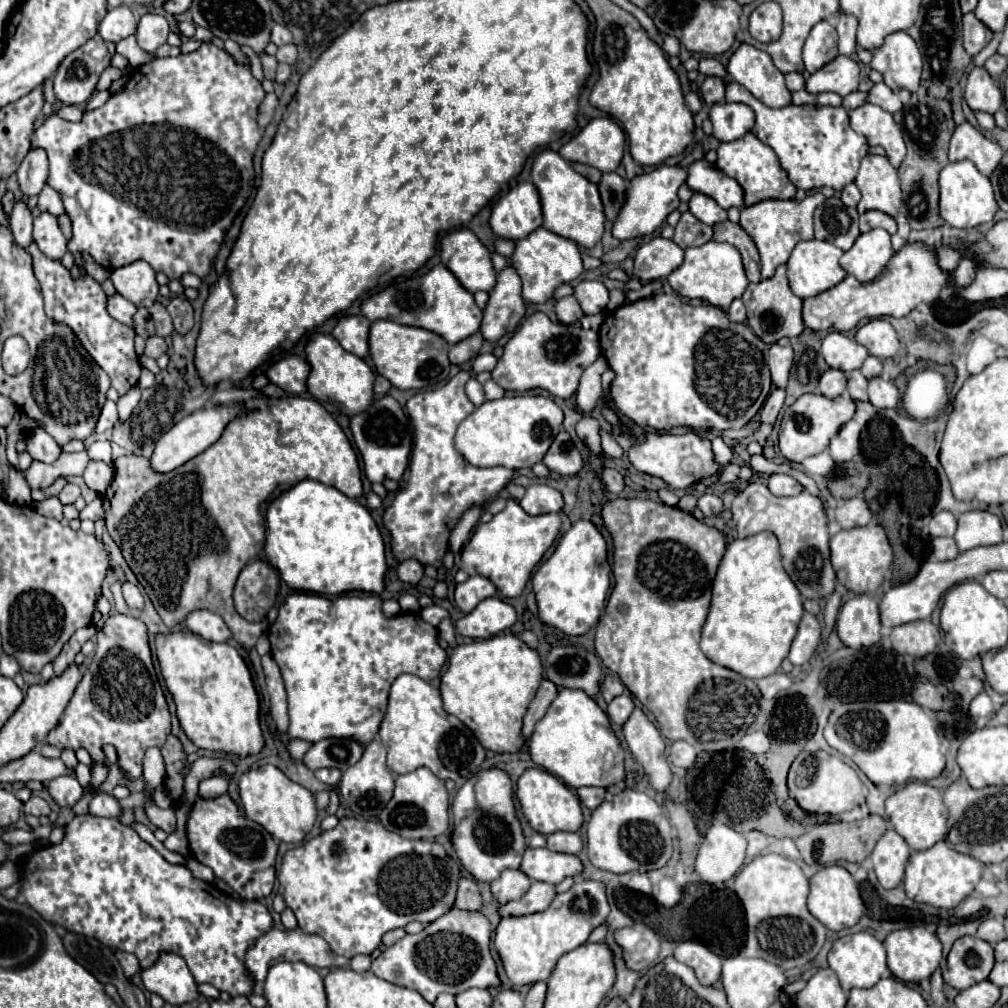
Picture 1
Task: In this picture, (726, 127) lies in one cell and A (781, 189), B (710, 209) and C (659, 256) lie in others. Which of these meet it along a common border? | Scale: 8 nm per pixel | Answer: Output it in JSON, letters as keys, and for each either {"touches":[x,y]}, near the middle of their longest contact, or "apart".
{"A":{"touches":[736,138]},"B":"apart","C":"apart"}

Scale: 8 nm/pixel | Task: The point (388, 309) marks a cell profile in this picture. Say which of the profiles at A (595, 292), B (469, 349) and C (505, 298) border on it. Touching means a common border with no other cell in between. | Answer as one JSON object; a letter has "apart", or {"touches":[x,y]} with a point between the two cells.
{"A":"apart","B":{"touches":[464,338]},"C":{"touches":[481,320]}}

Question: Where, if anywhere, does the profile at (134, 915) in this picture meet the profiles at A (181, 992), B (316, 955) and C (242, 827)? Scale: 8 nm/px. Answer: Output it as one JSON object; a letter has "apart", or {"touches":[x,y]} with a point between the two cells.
{"A":{"touches":[178,955]},"B":{"touches":[245,953]},"C":{"touches":[250,900]}}

